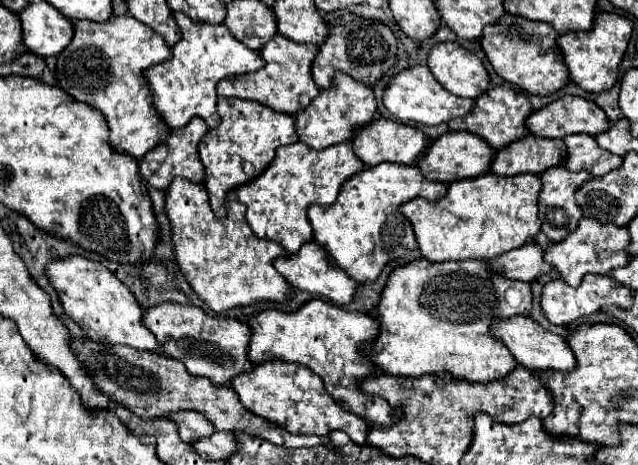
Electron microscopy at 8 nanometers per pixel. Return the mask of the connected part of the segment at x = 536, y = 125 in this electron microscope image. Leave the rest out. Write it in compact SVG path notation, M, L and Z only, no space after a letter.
M564 96L534 110L526 118L526 126L534 136L564 138L568 134L596 136L598 132L604 132L610 122L596 102L592 104L592 100L582 96Z

